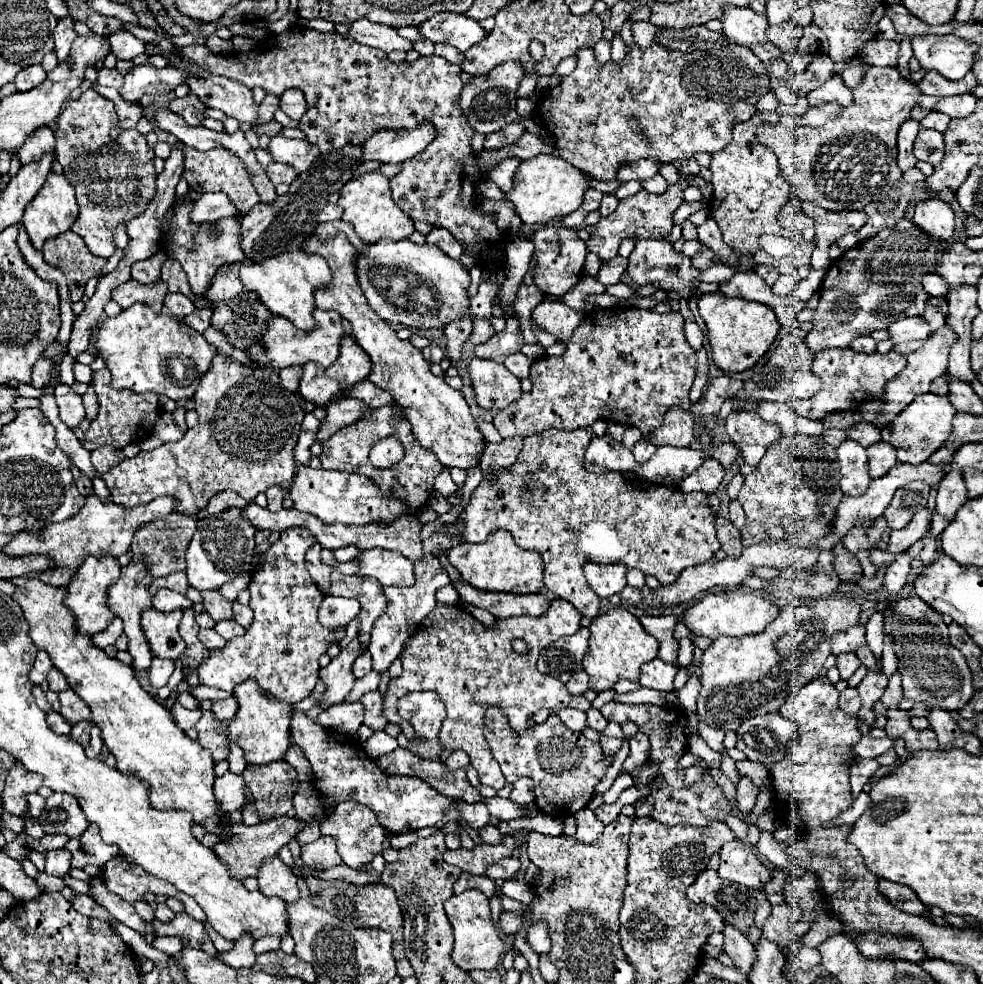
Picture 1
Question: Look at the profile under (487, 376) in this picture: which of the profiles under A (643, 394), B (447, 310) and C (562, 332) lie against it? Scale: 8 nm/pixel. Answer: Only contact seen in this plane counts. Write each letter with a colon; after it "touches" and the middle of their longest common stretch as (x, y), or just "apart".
A: touches (511, 403)
B: apart
C: apart

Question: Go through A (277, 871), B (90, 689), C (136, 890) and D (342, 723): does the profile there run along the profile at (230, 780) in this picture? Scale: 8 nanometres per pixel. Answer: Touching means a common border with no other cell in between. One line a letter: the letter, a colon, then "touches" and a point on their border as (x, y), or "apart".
A: apart
B: touches (215, 797)
C: apart
D: apart

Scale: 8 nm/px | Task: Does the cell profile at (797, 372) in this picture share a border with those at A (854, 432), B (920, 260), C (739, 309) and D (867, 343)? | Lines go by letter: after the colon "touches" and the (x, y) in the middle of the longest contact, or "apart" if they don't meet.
A: apart
B: touches (808, 348)
C: touches (760, 358)
D: apart

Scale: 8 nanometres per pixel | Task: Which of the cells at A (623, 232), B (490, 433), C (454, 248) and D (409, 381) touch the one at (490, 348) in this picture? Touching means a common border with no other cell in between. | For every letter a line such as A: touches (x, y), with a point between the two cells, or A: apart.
A: apart
B: apart
C: apart
D: apart

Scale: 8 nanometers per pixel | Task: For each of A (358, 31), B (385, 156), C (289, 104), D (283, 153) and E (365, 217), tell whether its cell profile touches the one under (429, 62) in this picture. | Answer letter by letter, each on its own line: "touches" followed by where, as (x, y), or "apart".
A: touches (367, 45)
B: touches (408, 128)
C: touches (304, 97)
D: touches (314, 144)
E: touches (396, 204)

